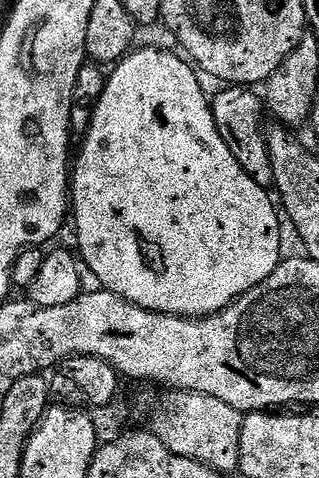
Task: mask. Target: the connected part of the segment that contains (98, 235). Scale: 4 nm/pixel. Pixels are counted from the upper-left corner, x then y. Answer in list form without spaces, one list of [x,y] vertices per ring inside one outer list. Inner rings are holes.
[[[143,48],[140,52],[132,50],[110,69],[105,90],[99,95],[99,102],[91,114],[91,131],[82,137],[83,149],[80,150],[79,157],[76,160],[74,157],[73,160],[73,175],[69,180],[69,208],[73,213],[73,220],[75,216],[75,236],[79,239],[78,255],[86,271],[90,275],[92,272],[99,279],[100,289],[115,292],[130,304],[136,304],[150,312],[194,318],[212,316],[222,308],[228,308],[238,296],[253,290],[253,286],[265,282],[265,278],[269,278],[269,274],[277,270],[281,259],[279,251],[283,248],[283,228],[279,225],[281,212],[272,193],[257,186],[257,182],[253,182],[253,178],[249,178],[245,170],[241,170],[241,162],[233,158],[233,150],[225,146],[225,138],[221,138],[211,113],[211,100],[203,93],[203,84],[199,81],[200,73],[182,55],[179,56],[174,56],[163,48]]]

